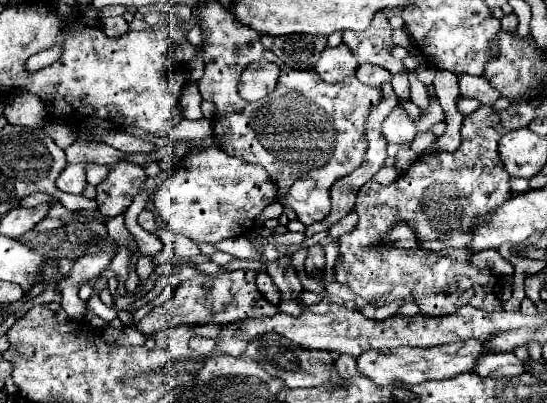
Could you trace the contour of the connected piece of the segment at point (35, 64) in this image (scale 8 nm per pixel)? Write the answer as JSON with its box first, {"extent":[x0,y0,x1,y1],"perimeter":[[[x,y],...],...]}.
{"extent":[27,43,63,73],"perimeter":[[[61,43],[53,45],[53,47],[45,49],[45,51],[39,51],[39,53],[35,53],[35,55],[27,61],[27,71],[29,71],[29,73],[37,73],[37,71],[53,65],[55,61],[59,61],[61,55],[63,55],[63,45],[61,45]]]}

